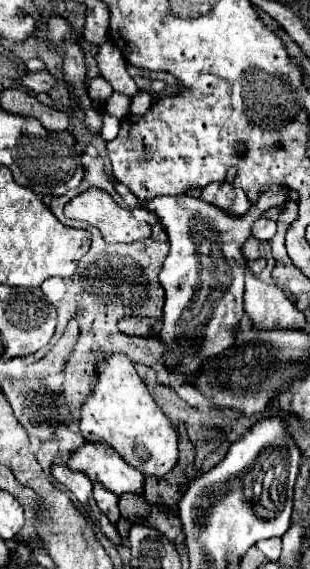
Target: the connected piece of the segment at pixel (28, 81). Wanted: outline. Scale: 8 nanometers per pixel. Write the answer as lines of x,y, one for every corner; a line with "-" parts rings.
28,71
28,73
20,79
20,83
22,83
26,89
30,89
30,91
48,93
48,91
54,87
56,79
54,79
48,71
36,71
36,73

